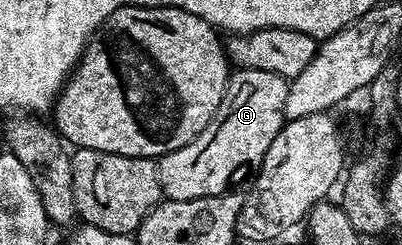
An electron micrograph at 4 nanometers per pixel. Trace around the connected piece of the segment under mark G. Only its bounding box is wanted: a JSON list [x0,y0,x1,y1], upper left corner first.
[156,69,290,201]

